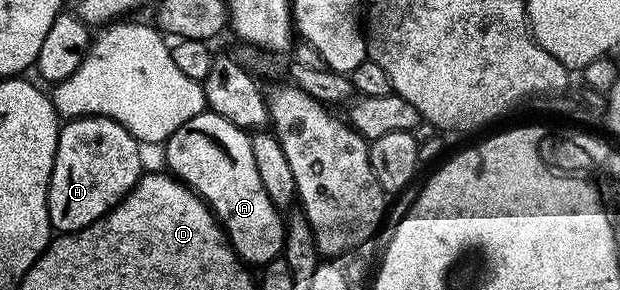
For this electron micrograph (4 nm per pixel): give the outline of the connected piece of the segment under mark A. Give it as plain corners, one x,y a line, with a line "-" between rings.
205,110
174,130
162,150
167,171
204,199
245,265
267,266
283,253
285,221
281,209
270,202
262,178
258,178
252,136
245,129

